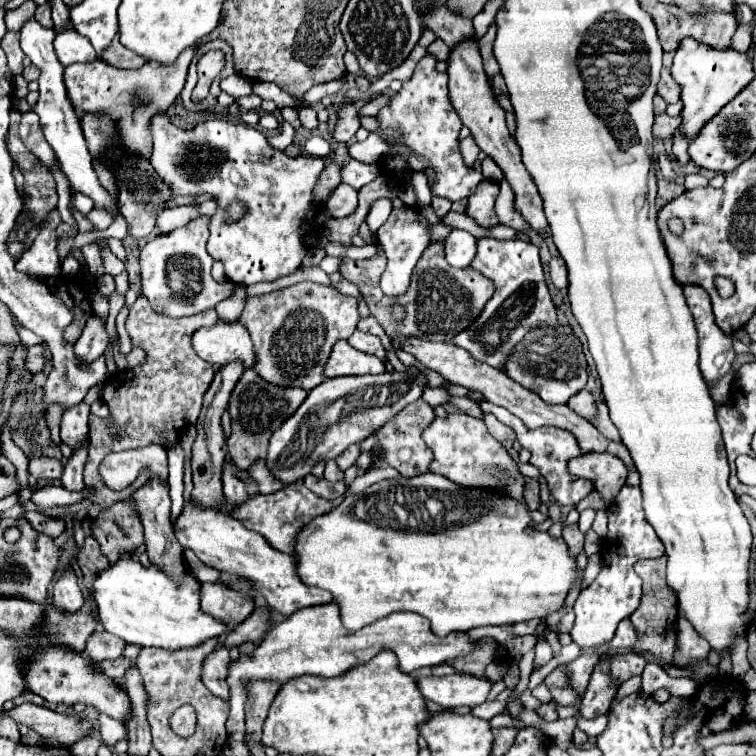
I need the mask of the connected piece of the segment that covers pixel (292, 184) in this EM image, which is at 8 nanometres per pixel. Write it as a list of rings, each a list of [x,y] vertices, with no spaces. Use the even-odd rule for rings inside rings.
[[[158,114],[156,118],[152,118],[152,138],[154,138],[154,150],[150,156],[150,164],[156,170],[156,174],[170,186],[172,194],[176,196],[208,194],[216,202],[218,210],[208,224],[210,228],[208,254],[224,264],[224,272],[230,282],[238,286],[250,286],[256,282],[274,282],[282,276],[294,274],[300,268],[310,248],[306,236],[318,228],[314,188],[320,172],[326,166],[324,158],[310,154],[288,158],[284,152],[270,148],[266,136],[260,130],[246,124],[234,124],[228,122],[226,118],[216,118],[216,116],[206,118],[192,130],[180,130],[166,118],[166,114]],[[232,200],[246,202],[248,214],[234,224],[226,224],[224,214]]]

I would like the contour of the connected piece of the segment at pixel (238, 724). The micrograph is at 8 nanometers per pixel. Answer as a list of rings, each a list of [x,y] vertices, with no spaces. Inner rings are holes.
[[[336,602],[312,606],[298,610],[290,618],[272,626],[262,644],[254,650],[254,656],[240,656],[238,662],[230,664],[228,684],[230,684],[230,720],[226,722],[228,736],[232,740],[244,740],[244,704],[246,704],[246,686],[242,684],[252,680],[278,680],[288,682],[290,678],[312,674],[312,676],[342,676],[356,666],[370,662],[380,650],[390,648],[398,660],[400,670],[412,674],[424,666],[440,666],[452,662],[460,656],[476,650],[480,640],[470,638],[466,632],[452,632],[446,638],[438,638],[432,634],[428,620],[420,618],[420,614],[390,614],[384,620],[374,622],[358,632],[350,632],[340,622],[340,608]]]

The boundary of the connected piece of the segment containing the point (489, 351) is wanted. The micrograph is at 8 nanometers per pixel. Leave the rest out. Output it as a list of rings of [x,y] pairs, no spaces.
[[[480,238],[478,240],[478,254],[472,262],[472,268],[482,272],[496,284],[496,292],[486,304],[484,312],[476,322],[466,330],[460,332],[452,342],[464,350],[468,350],[476,360],[482,360],[494,368],[504,368],[506,356],[512,348],[528,334],[530,328],[546,328],[556,326],[556,306],[552,304],[538,248],[526,240],[494,240],[494,238]]]

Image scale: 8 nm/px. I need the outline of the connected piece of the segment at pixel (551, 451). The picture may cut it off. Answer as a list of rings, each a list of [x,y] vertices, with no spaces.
[[[482,402],[480,404],[484,412],[492,412],[502,424],[510,426],[516,434],[518,434],[518,442],[532,452],[532,458],[530,458],[530,464],[536,466],[540,470],[540,474],[548,480],[548,486],[550,486],[550,494],[554,500],[558,500],[562,506],[576,506],[582,498],[586,498],[594,486],[592,482],[588,482],[586,478],[576,478],[568,472],[568,460],[572,458],[578,458],[582,456],[584,452],[580,450],[576,438],[566,430],[560,430],[560,428],[554,428],[554,426],[542,426],[542,428],[536,428],[536,430],[530,430],[522,424],[520,418],[516,418],[514,414],[510,414],[506,408],[500,408],[500,406],[492,406],[490,402]]]

